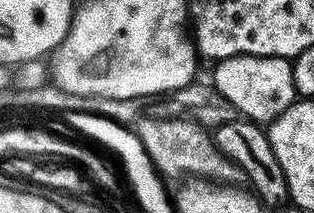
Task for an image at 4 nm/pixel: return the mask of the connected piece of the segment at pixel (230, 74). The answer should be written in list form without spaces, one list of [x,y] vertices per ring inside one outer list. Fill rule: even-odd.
[[[237,55],[221,60],[215,67],[213,90],[236,106],[247,120],[269,125],[296,101],[291,60],[275,55]]]

